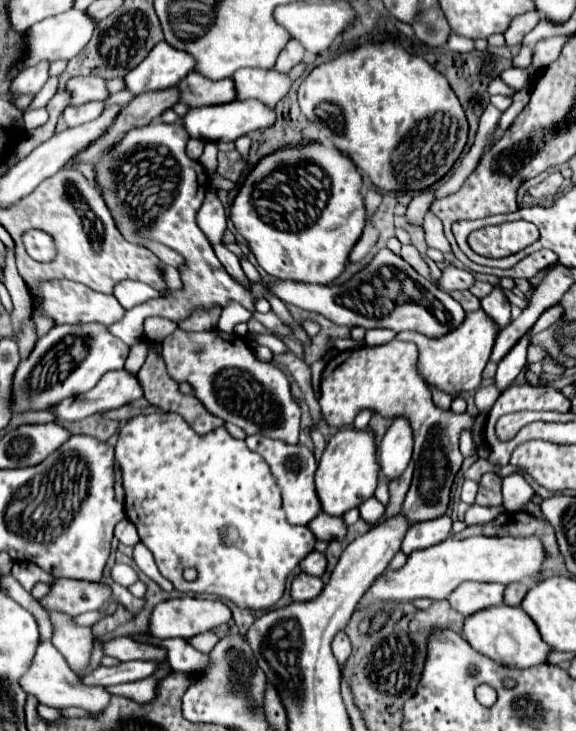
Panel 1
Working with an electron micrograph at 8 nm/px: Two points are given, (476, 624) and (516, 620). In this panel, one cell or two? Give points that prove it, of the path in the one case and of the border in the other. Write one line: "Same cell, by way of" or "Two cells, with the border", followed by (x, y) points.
Same cell, by way of (515, 615)

